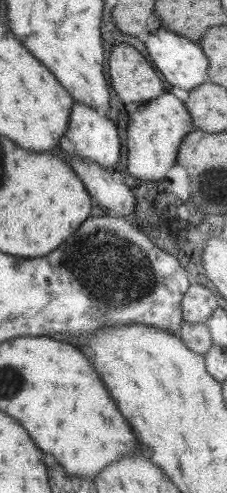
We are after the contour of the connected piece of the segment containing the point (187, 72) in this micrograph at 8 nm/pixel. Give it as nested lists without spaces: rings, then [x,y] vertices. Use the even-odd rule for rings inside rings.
[[[158,28],[148,34],[148,38],[143,44],[146,46],[146,52],[148,52],[151,64],[172,87],[182,88],[182,90],[190,92],[196,86],[208,81],[206,70],[208,60],[206,60],[206,56],[202,54],[200,46],[188,42],[186,38],[182,38],[182,36],[166,29]]]

